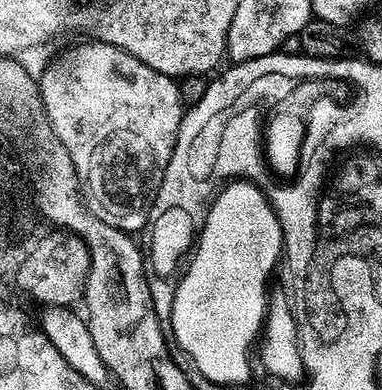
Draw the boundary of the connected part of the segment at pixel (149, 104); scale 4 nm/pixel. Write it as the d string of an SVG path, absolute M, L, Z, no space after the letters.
M79 41L50 63L37 79L39 98L47 110L53 133L69 149L80 184L90 206L106 223L136 233L148 226L151 206L163 186L165 169L173 157L179 126L185 114L185 98L180 84L165 73L142 63L136 55L102 41Z

